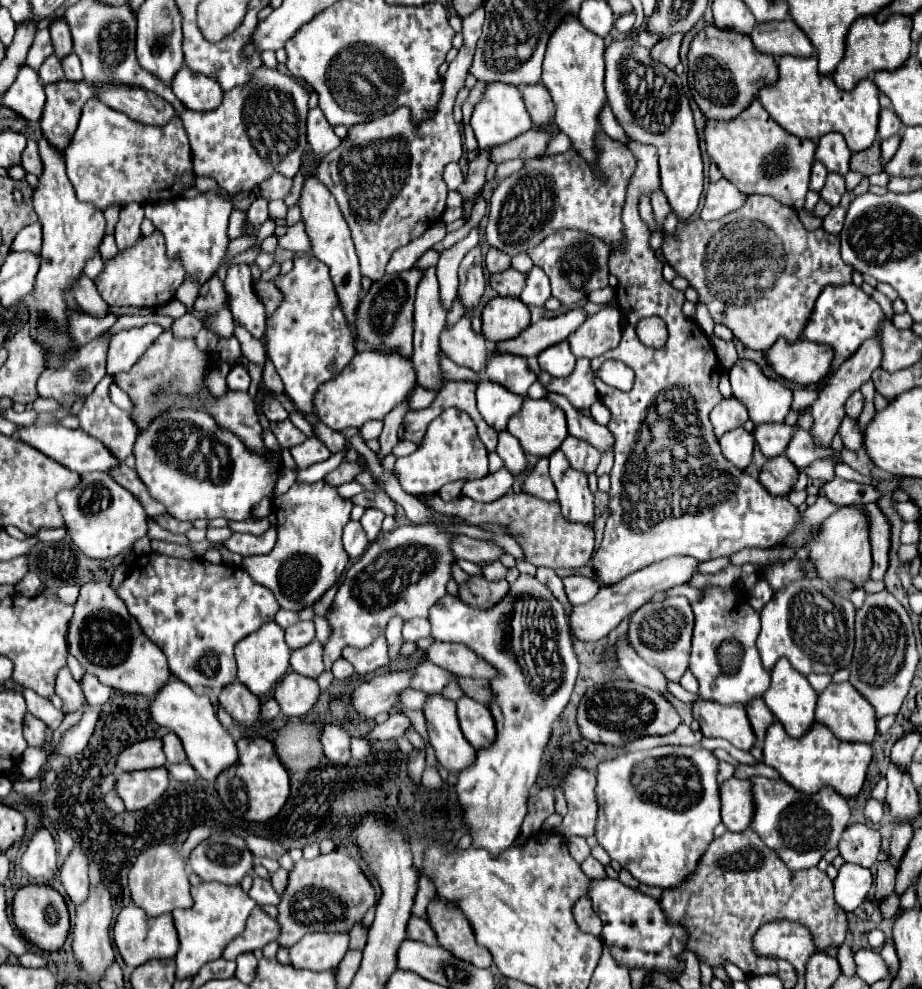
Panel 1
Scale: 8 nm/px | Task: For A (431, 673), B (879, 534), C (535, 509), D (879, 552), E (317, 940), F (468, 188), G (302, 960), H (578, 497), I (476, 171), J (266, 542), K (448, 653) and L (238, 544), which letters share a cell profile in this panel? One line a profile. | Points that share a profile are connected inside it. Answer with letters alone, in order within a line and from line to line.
A
B D
C
E G
F I
H
J L
K

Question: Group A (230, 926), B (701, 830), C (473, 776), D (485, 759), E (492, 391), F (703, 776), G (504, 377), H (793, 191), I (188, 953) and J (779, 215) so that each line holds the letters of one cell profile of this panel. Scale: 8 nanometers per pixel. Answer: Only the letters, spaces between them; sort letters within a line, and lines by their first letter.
A I
B F
C D
E
G
H
J

